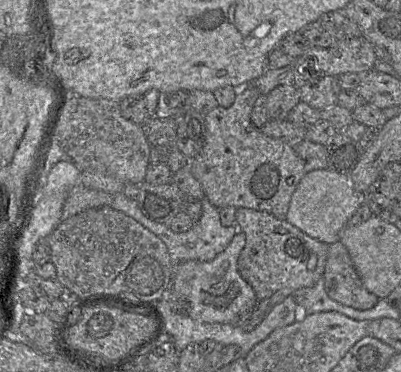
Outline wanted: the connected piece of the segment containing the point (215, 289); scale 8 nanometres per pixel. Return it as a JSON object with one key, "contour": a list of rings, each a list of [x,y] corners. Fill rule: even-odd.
{"contour":[[[238,232],[227,248],[210,261],[183,261],[173,265],[170,293],[189,303],[189,316],[200,322],[235,323],[237,316],[253,309],[257,298],[251,286],[237,270],[237,260],[245,245],[245,235]]]}

